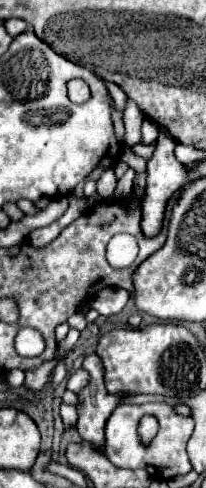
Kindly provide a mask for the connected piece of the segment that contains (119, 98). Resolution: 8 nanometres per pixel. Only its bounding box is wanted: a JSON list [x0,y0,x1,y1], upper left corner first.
[103,81,126,111]

